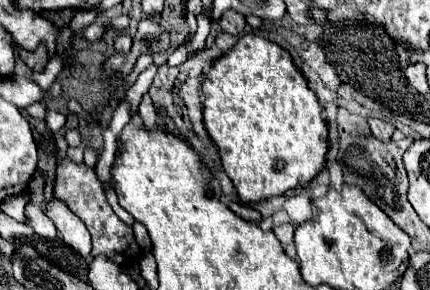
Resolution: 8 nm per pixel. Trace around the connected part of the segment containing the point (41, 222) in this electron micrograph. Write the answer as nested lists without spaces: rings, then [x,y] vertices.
[[[27,202],[27,206],[25,206],[25,222],[43,238],[55,238],[57,236],[55,224],[49,220],[49,216],[43,212],[43,208],[33,204],[33,202]]]

